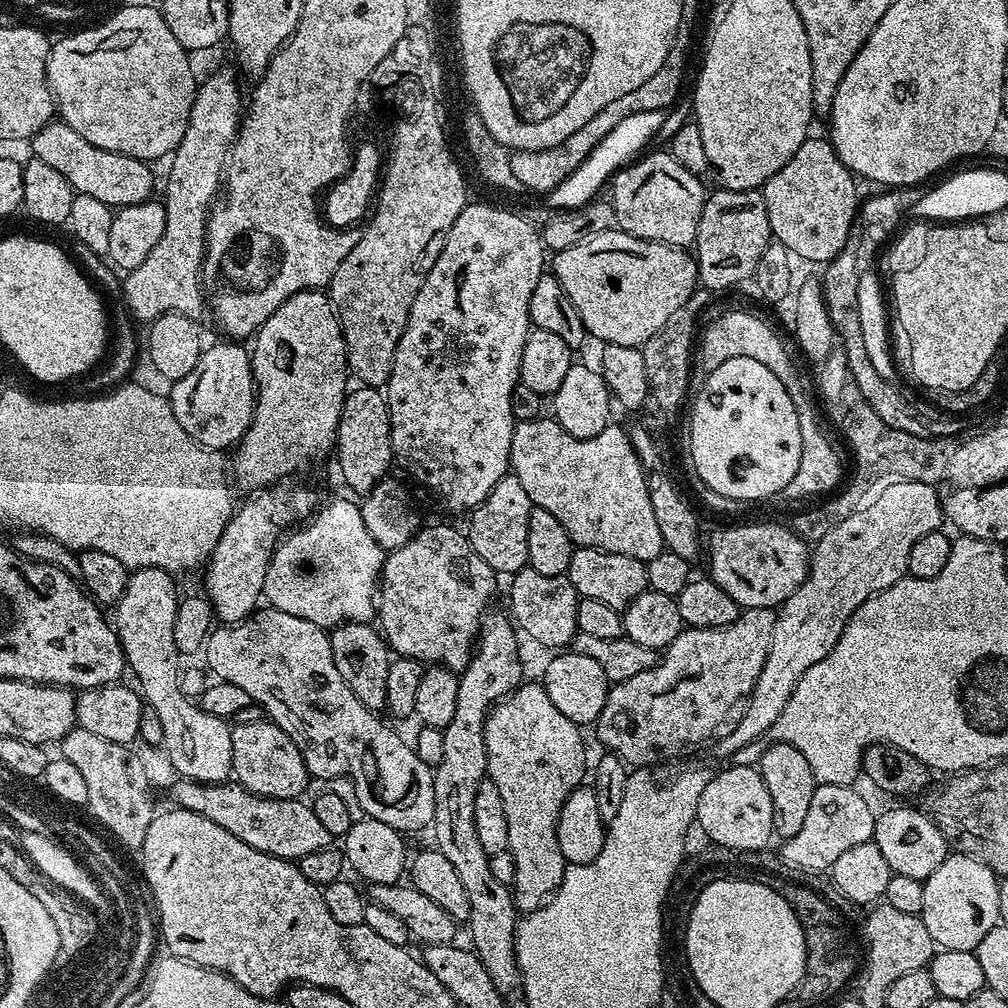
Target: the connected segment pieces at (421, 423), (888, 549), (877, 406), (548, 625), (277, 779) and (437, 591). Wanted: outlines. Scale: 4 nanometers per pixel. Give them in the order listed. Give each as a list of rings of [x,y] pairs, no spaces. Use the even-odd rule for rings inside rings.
[[[492,204],[464,205],[462,214],[454,222],[450,234],[446,238],[446,246],[442,246],[442,254],[438,254],[438,262],[430,266],[430,274],[426,274],[426,282],[422,282],[422,290],[418,290],[418,298],[414,298],[414,306],[410,306],[410,318],[406,322],[406,330],[398,342],[398,350],[394,354],[394,366],[390,370],[390,378],[386,385],[386,399],[390,414],[390,430],[392,431],[392,454],[397,465],[401,464],[422,487],[433,492],[452,512],[464,512],[477,508],[494,490],[496,483],[509,475],[512,462],[512,435],[517,420],[512,413],[512,395],[520,383],[520,359],[522,346],[526,346],[526,338],[530,331],[530,294],[534,294],[534,286],[538,286],[538,278],[546,272],[546,249],[541,233],[524,216],[516,212],[507,212],[504,208],[495,208]]]
[[[898,481],[889,484],[873,505],[869,505],[865,509],[858,510],[857,513],[850,515],[844,522],[834,527],[830,534],[826,534],[824,538],[817,541],[810,552],[810,563],[808,566],[808,577],[802,582],[802,586],[798,586],[798,590],[794,590],[794,594],[790,594],[790,598],[786,598],[786,602],[781,604],[776,612],[776,621],[774,622],[774,638],[770,642],[770,650],[766,662],[762,666],[762,674],[758,674],[758,682],[752,690],[752,695],[747,701],[748,709],[744,712],[744,717],[736,724],[733,732],[728,732],[724,736],[724,741],[720,744],[720,752],[724,758],[730,758],[739,748],[747,744],[755,744],[761,738],[760,735],[771,733],[774,722],[778,722],[778,714],[782,714],[786,702],[790,702],[790,694],[794,690],[794,686],[798,686],[798,678],[802,678],[802,674],[806,674],[806,670],[810,670],[810,666],[814,662],[822,662],[822,658],[826,658],[826,654],[830,654],[830,650],[834,650],[834,646],[838,642],[838,638],[842,638],[842,630],[848,624],[848,619],[859,610],[862,605],[867,602],[871,596],[878,595],[882,590],[886,590],[890,586],[894,586],[894,582],[903,580],[908,571],[908,559],[910,558],[910,546],[914,546],[914,542],[918,538],[922,538],[922,534],[930,534],[931,532],[941,531],[942,525],[945,523],[944,509],[940,506],[941,493],[935,487],[926,482],[914,481]]]
[[[848,248],[848,252],[840,252],[833,260],[829,260],[822,272],[822,275],[828,279],[828,293],[824,295],[826,310],[833,324],[835,339],[846,354],[850,380],[858,386],[866,406],[870,406],[888,426],[892,426],[894,430],[917,435],[918,438],[930,439],[933,437],[930,429],[922,421],[916,423],[916,420],[911,420],[911,417],[904,413],[895,392],[888,388],[888,382],[877,373],[877,368],[870,362],[869,354],[865,349],[865,340],[862,338],[861,318],[858,314],[858,282],[861,271],[862,261],[856,257],[856,248]]]
[[[525,566],[511,580],[512,589],[508,592],[508,600],[512,603],[510,616],[515,627],[544,648],[567,649],[577,633],[578,602],[581,599],[576,595],[567,575],[538,574],[538,570]]]
[[[267,718],[258,721],[246,722],[235,725],[232,729],[232,776],[235,783],[241,784],[246,790],[255,796],[265,796],[275,800],[295,800],[303,797],[304,787],[310,783],[310,777],[306,766],[302,762],[302,756],[298,746],[277,724]]]
[[[448,524],[421,527],[411,540],[401,548],[391,549],[384,557],[378,589],[379,631],[397,657],[418,660],[428,666],[449,668],[451,672],[459,674],[472,661],[480,625],[489,611],[488,603],[496,592],[496,580],[496,571],[478,558],[472,543],[461,529],[459,532]]]

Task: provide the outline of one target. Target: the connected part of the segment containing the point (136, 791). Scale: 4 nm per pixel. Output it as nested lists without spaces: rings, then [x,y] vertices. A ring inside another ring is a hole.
[[[77,726],[59,741],[58,747],[61,757],[73,763],[85,779],[87,813],[92,814],[92,818],[107,829],[114,840],[124,842],[132,852],[139,851],[156,809],[148,794],[152,787],[138,754],[127,745],[105,740]]]

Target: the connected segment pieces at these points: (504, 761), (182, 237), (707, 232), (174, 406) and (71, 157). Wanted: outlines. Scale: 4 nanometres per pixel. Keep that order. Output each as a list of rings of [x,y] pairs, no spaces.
[[[521,683],[519,688],[494,704],[484,723],[484,741],[488,755],[486,776],[494,782],[494,786],[498,786],[498,794],[502,794],[502,806],[506,806],[506,822],[510,826],[508,851],[514,858],[514,882],[511,890],[521,913],[539,908],[562,882],[566,861],[558,846],[558,818],[562,814],[566,798],[570,798],[573,790],[585,783],[590,768],[588,752],[580,737],[581,725],[570,722],[570,718],[566,718],[566,714],[562,714],[558,706],[550,702],[550,694],[546,694],[543,683],[528,683]]]
[[[224,68],[213,76],[199,81],[196,97],[190,106],[190,118],[186,126],[186,134],[182,134],[182,142],[176,151],[171,153],[172,165],[168,168],[168,185],[162,203],[166,210],[166,230],[162,230],[162,239],[150,250],[146,262],[133,272],[127,273],[124,279],[124,300],[128,303],[127,311],[137,321],[151,322],[167,312],[183,312],[197,314],[205,311],[206,296],[202,291],[202,265],[204,263],[204,231],[208,229],[208,214],[222,188],[222,177],[228,163],[228,152],[236,141],[236,129],[242,119],[242,100],[240,104],[240,84],[236,81],[237,73]]]
[[[721,187],[715,191],[709,191],[704,197],[694,241],[694,259],[699,283],[703,287],[705,284],[712,292],[724,292],[743,280],[751,281],[755,277],[758,258],[762,258],[762,250],[766,250],[773,235],[763,191]]]
[[[230,340],[221,341],[210,347],[207,345],[201,351],[199,360],[193,370],[190,370],[185,378],[173,381],[168,397],[171,410],[174,412],[174,416],[182,430],[186,431],[186,434],[189,434],[204,448],[216,451],[226,450],[230,445],[230,447],[233,447],[244,436],[255,412],[256,393],[258,391],[252,374],[249,351],[238,345],[241,343]]]
[[[50,122],[42,130],[32,135],[30,141],[31,155],[46,162],[53,170],[58,170],[66,182],[70,182],[73,193],[90,194],[113,209],[125,208],[149,199],[152,192],[152,172],[145,161],[127,156],[121,152],[102,150],[91,142],[86,142],[78,130],[63,122]]]

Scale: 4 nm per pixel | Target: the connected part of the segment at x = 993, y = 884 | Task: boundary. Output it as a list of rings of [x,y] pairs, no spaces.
[[[949,854],[942,862],[942,866],[938,866],[938,870],[934,870],[934,874],[930,874],[924,881],[924,889],[926,890],[926,902],[922,919],[926,930],[930,930],[933,945],[939,946],[941,949],[975,952],[976,947],[982,942],[982,938],[986,938],[986,934],[990,934],[990,930],[1000,924],[1000,911],[998,910],[1000,880],[996,873],[991,872],[982,862],[978,862],[974,858]]]

